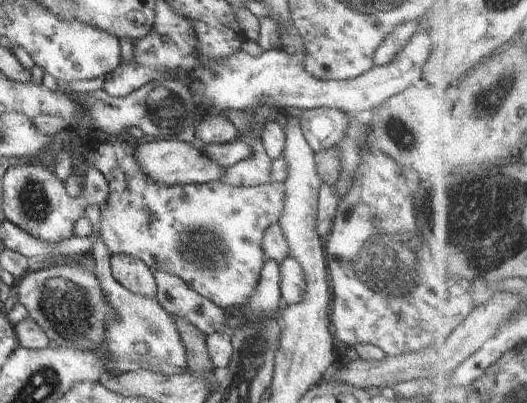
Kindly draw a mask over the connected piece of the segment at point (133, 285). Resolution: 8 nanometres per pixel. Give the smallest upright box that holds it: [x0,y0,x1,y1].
[111,253,157,297]

